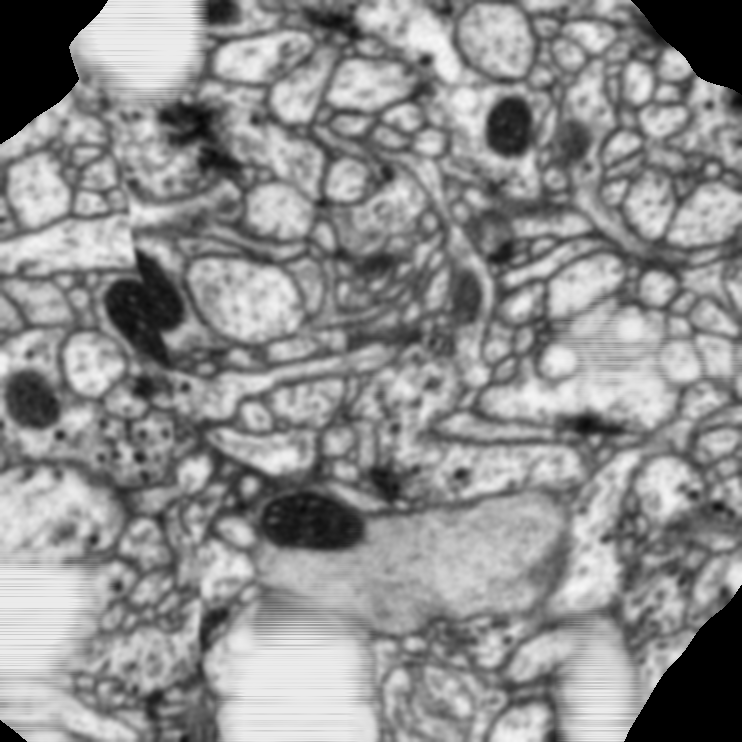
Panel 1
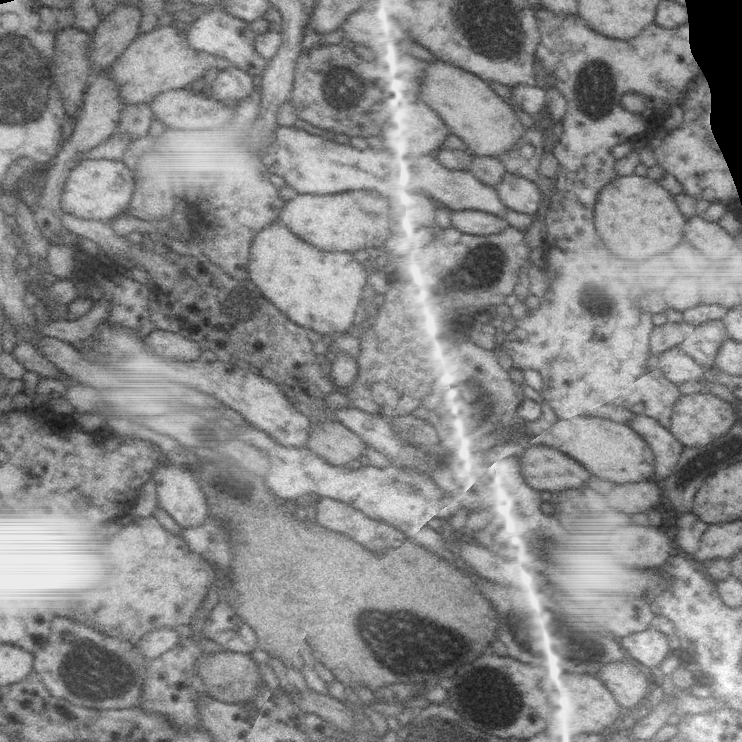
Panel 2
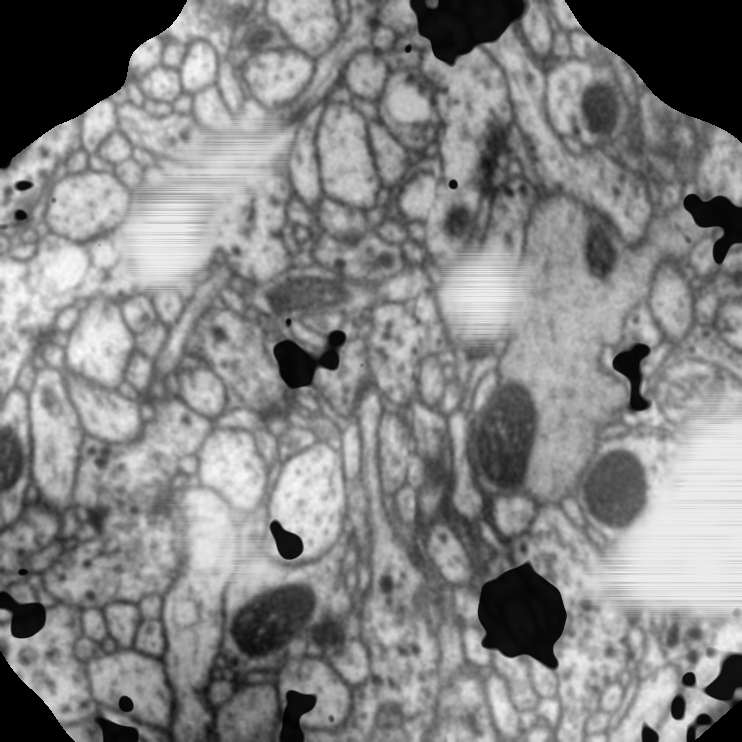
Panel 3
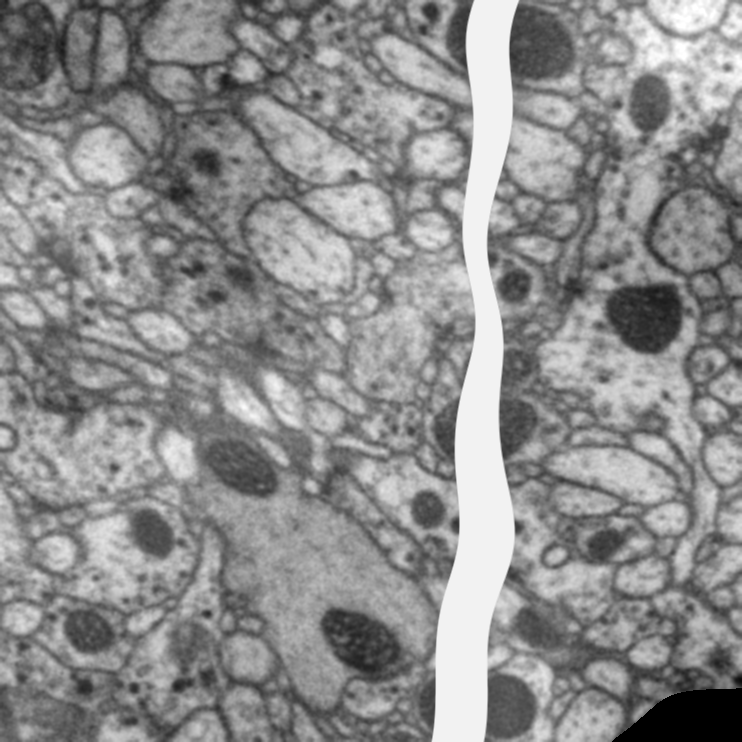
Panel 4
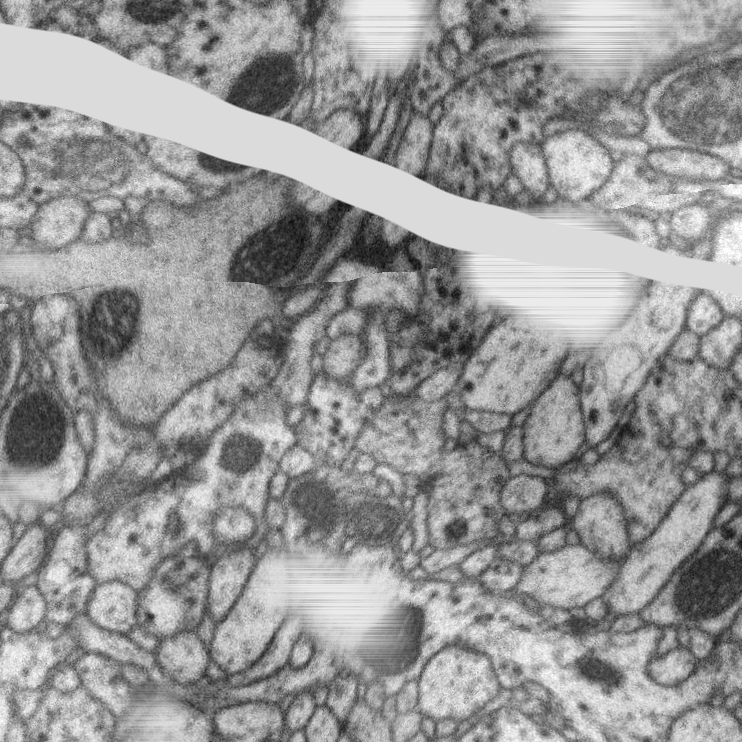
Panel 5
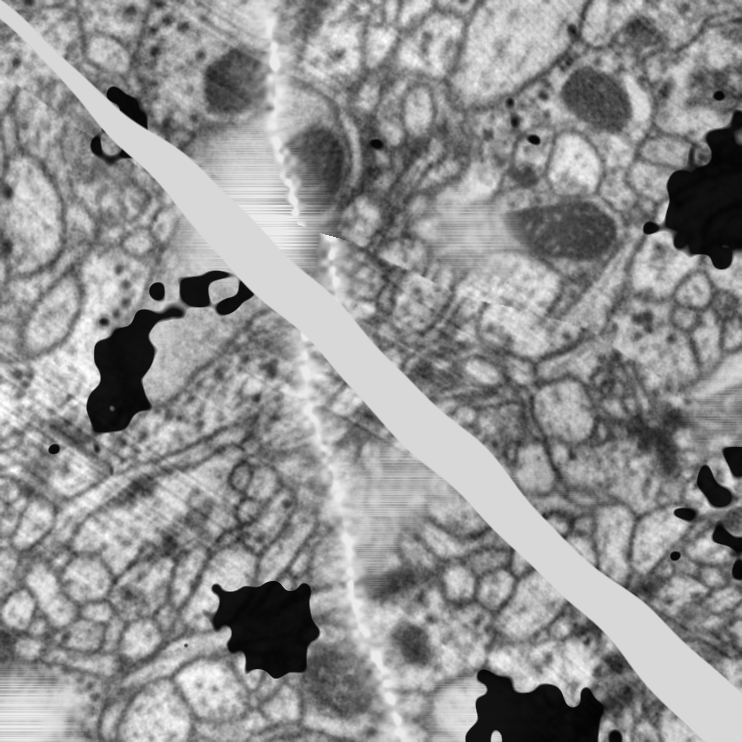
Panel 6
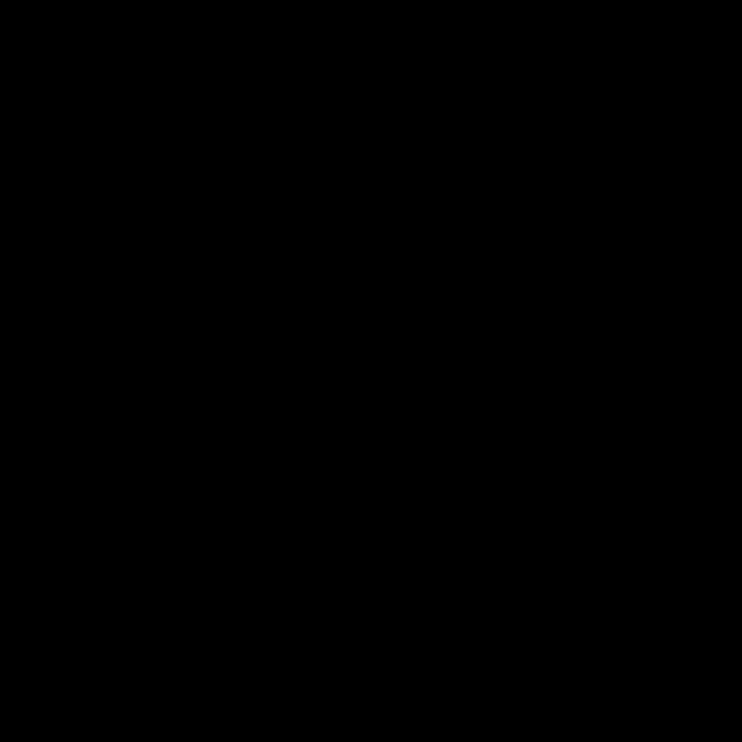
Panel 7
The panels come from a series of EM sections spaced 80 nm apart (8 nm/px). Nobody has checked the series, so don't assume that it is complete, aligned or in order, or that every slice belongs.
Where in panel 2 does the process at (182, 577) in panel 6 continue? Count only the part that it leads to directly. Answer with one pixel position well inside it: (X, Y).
(550, 471)

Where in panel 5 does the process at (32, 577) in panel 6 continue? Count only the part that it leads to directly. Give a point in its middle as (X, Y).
(403, 630)

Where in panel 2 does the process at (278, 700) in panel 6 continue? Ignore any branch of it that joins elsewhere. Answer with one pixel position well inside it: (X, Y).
(702, 342)

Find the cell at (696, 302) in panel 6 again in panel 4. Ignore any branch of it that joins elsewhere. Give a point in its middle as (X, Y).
(245, 69)

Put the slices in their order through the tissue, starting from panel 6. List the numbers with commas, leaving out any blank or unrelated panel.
6, 1, 3, 5, 4, 2

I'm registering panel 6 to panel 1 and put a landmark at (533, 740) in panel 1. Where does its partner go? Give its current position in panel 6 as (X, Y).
(16, 214)

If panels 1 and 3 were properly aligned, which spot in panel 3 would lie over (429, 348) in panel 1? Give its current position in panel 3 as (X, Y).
(371, 328)

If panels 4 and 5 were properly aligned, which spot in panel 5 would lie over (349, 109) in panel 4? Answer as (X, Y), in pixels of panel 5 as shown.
(660, 424)

